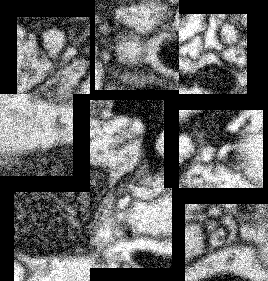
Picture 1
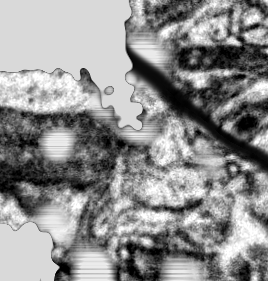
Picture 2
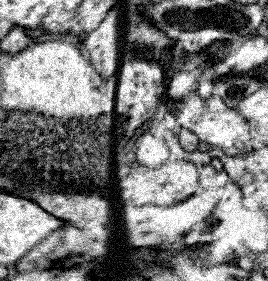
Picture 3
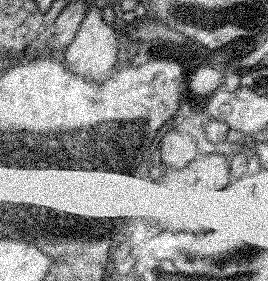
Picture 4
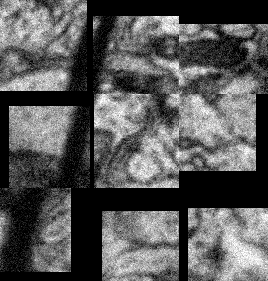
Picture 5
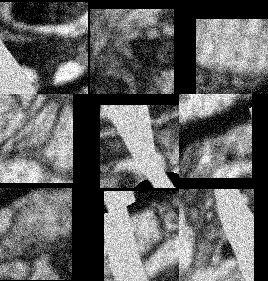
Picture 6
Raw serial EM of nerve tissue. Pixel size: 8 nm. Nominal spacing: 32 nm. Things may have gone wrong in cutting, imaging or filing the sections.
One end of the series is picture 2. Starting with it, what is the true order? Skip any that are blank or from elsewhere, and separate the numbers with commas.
2, 5, 3, 4, 6, 1

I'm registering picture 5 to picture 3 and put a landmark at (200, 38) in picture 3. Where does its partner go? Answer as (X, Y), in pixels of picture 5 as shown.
(186, 74)

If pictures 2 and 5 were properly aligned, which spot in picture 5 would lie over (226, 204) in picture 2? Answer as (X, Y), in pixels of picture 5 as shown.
(215, 233)

